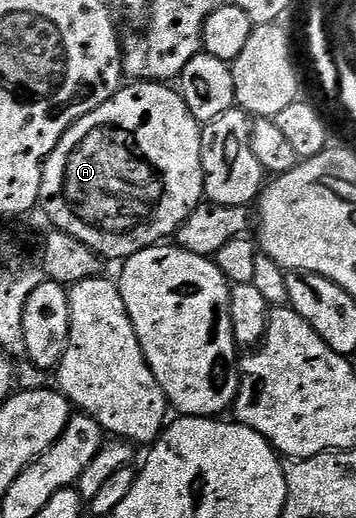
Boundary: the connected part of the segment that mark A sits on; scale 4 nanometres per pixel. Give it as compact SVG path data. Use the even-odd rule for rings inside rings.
M164 82L129 83L127 86L121 87L120 91L115 92L102 106L98 106L98 110L86 114L77 124L70 126L70 130L66 130L66 134L58 142L55 150L49 154L47 162L44 163L39 207L44 208L49 222L52 223L51 227L55 231L65 232L78 238L78 242L93 248L105 261L123 262L129 256L175 237L176 231L184 225L186 218L190 218L190 214L194 214L196 207L205 199L201 131L200 121L194 118L194 114L190 114L186 102L175 87Z

